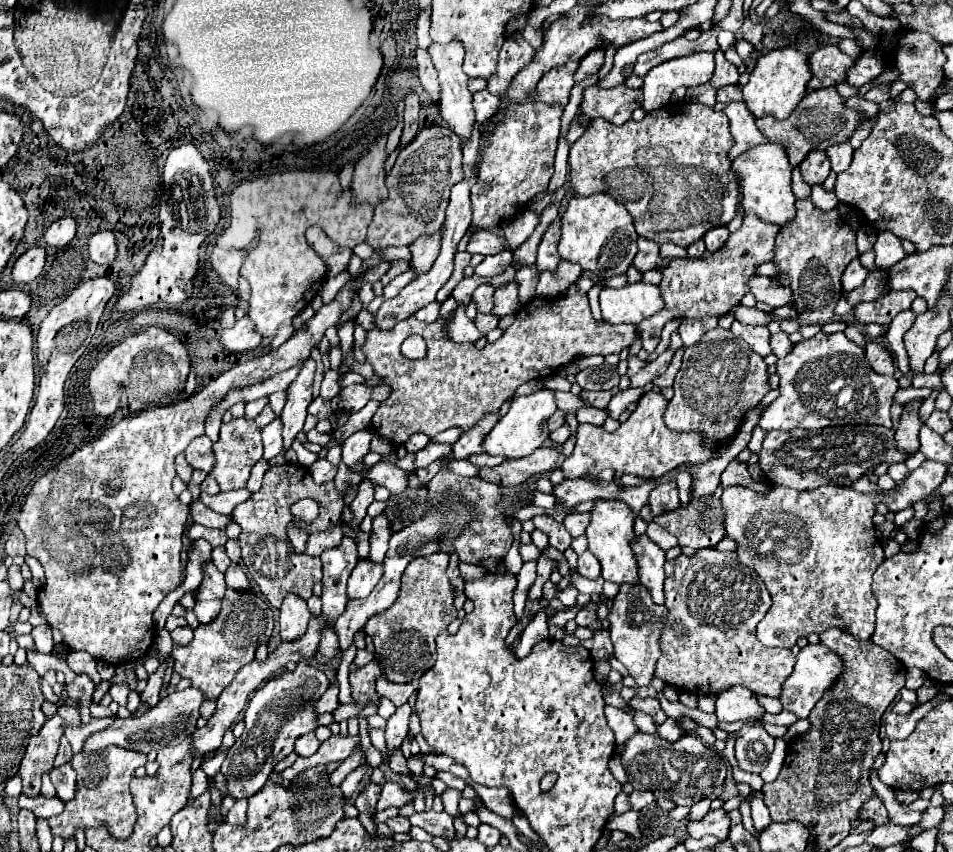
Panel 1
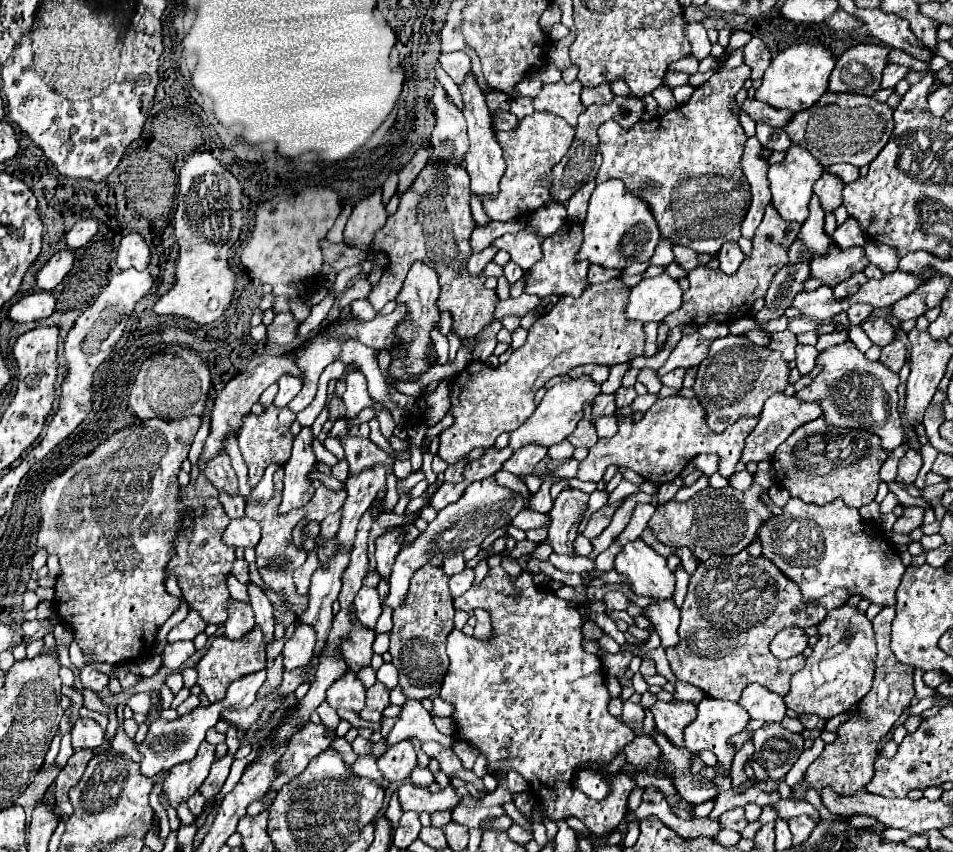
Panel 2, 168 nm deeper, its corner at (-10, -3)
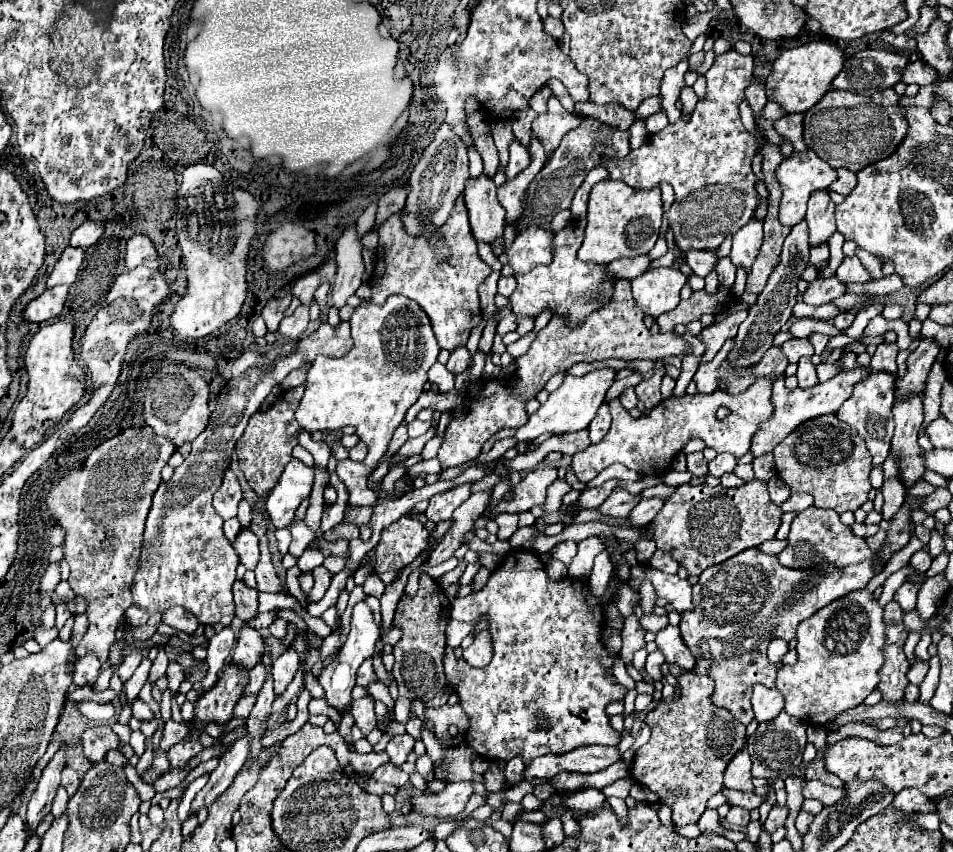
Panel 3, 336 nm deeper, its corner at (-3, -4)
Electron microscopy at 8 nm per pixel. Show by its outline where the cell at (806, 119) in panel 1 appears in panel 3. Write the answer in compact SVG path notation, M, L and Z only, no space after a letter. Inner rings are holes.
M889 88L873 96L857 96L845 90L829 90L803 116L803 140L809 150L815 150L831 168L847 168L859 172L861 168L893 154L897 144L907 134L907 122L899 110L899 94Z

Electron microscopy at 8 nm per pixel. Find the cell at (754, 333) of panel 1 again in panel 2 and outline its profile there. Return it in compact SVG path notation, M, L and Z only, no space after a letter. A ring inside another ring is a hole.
M792 331L774 333L772 335L772 343L770 343L770 347L774 351L780 351L786 361L794 361L794 357L796 357L796 345L798 345L798 341L796 341L796 335Z

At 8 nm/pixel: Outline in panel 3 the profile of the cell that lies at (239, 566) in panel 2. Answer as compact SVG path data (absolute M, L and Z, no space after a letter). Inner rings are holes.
M235 580L233 584L233 594L235 594L235 614L241 620L249 620L257 614L257 590L251 590L245 586L243 580Z

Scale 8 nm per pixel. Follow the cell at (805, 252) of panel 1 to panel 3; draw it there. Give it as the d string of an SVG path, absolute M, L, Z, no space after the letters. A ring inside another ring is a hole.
M843 258L835 272L835 278L841 282L867 282L869 274L859 262L859 258Z

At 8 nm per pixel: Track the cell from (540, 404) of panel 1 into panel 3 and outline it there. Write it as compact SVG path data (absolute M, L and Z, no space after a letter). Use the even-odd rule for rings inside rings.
M603 368L603 370L591 370L585 376L567 376L563 380L563 384L549 394L547 402L543 402L539 406L539 410L529 418L529 422L521 428L517 428L515 438L517 442L527 442L527 440L535 440L537 436L545 434L545 432L553 432L553 434L563 434L563 432L577 432L589 426L589 422L595 418L597 408L603 404L605 392L607 388L613 384L615 378L615 370L611 368Z

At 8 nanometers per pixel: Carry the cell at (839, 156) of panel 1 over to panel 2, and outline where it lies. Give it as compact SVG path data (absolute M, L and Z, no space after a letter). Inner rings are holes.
M848 163L830 165L830 167L828 167L828 171L830 171L832 175L836 175L836 177L840 177L844 183L852 183L852 181L856 181L856 179L860 177L860 173L858 173L858 167L854 167L854 165L848 165Z

